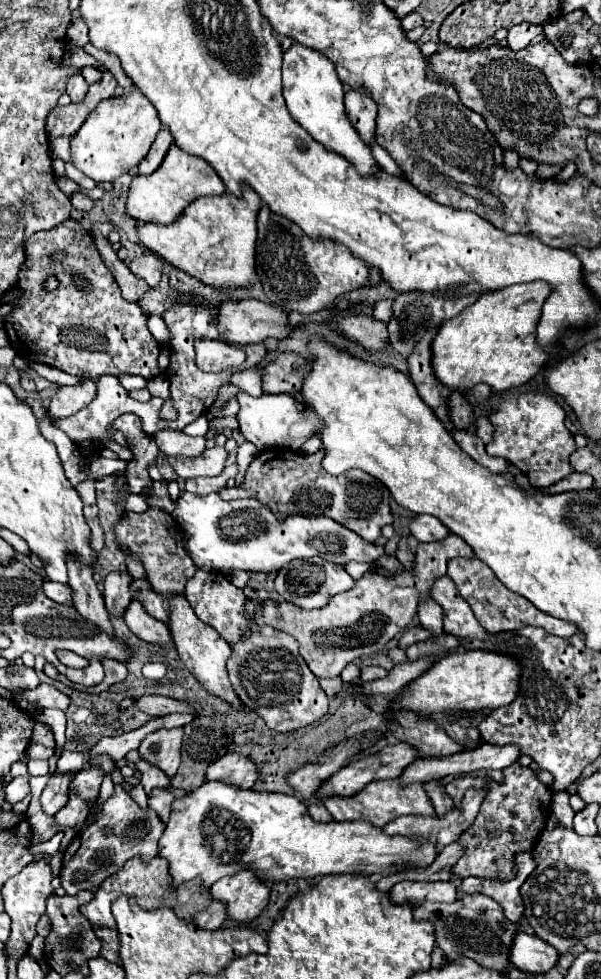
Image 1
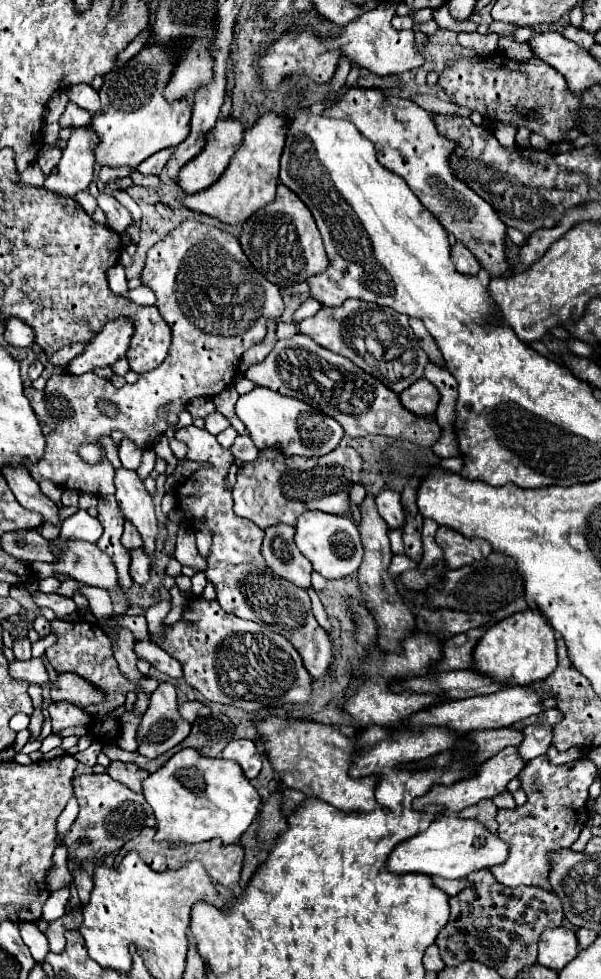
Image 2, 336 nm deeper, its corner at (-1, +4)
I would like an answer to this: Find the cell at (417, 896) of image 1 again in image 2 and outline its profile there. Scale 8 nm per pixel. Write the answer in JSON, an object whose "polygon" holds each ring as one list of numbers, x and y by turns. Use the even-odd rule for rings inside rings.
{"polygon":[[433,878,433,882,437,884,437,888,447,892,449,896,459,894,465,888,465,884,467,884,467,880,443,880,443,878]]}

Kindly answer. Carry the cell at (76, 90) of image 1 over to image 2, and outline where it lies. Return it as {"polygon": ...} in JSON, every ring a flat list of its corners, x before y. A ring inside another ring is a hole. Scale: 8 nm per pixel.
{"polygon":[[67,104,65,112,59,118,59,126,61,128,75,128,75,126,87,126,91,124,91,114,87,110,77,108,75,104]]}

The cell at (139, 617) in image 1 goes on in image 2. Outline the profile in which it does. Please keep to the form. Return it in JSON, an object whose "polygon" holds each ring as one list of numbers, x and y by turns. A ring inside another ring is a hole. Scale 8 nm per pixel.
{"polygon":[[55,538,53,544,61,550,61,560,57,564,33,564,31,568,39,578,47,578,55,572,61,572,83,584,105,590,119,586,111,558,95,544,81,540,63,542,61,538]]}

